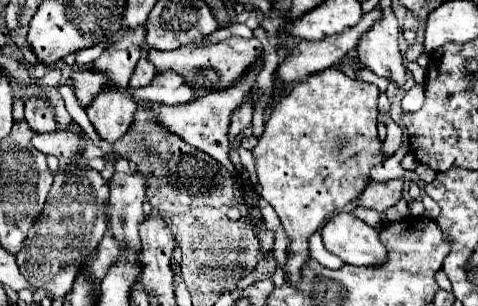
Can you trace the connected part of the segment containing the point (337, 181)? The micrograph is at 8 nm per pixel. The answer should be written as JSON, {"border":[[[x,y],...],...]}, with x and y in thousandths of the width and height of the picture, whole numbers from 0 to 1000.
{"border":[[[705,219],[667,232],[588,317],[567,363],[538,480],[529,487],[546,605],[542,631],[579,690],[596,761],[609,775],[596,866],[596,912],[605,925],[630,918],[630,873],[646,846],[646,768],[667,755],[692,696],[709,696],[722,683],[722,670],[743,657],[768,605],[776,546],[801,533],[793,493],[801,467],[789,448],[789,317],[793,291],[785,278],[730,258]]]}

